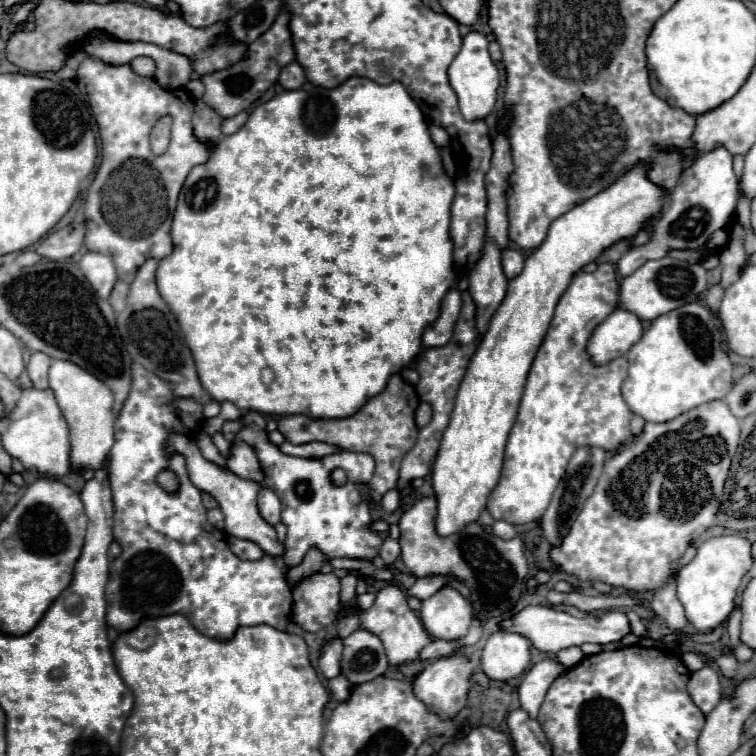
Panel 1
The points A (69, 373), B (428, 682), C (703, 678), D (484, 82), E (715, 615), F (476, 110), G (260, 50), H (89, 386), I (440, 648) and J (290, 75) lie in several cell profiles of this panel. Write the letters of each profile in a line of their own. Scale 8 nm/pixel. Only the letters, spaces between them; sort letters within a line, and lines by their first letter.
A H
B
C
D F
E
G
I
J

